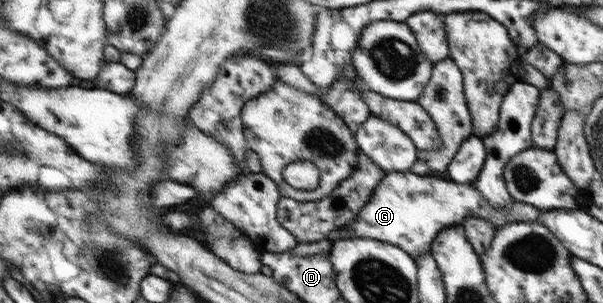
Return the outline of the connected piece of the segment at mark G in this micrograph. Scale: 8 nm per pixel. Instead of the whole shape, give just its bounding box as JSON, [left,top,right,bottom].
[335,171,541,259]

